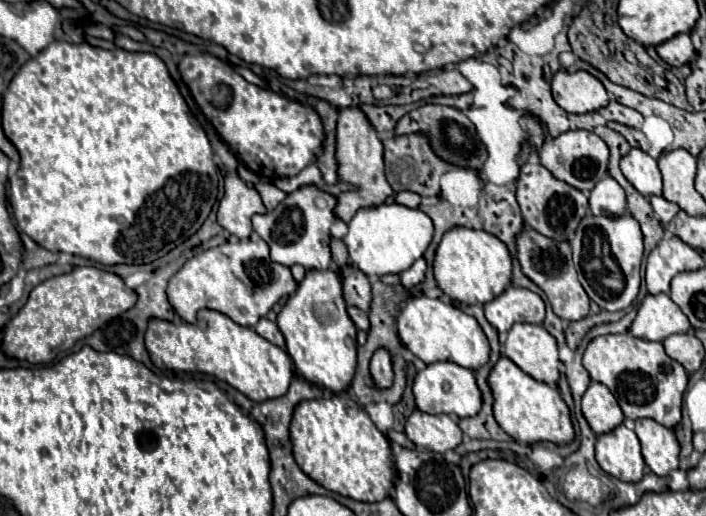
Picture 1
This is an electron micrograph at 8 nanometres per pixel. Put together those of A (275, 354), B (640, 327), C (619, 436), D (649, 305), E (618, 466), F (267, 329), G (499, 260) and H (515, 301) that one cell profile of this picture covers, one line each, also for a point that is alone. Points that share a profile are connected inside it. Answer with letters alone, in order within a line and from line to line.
A
B D
C E
F
G
H

